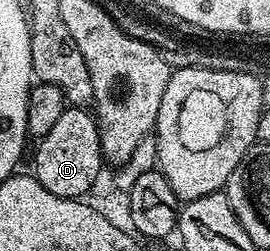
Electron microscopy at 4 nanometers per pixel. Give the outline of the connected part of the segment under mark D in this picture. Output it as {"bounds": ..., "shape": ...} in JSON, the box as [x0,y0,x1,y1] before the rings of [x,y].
{"bounds":[32,107,104,198],"shape":[[[67,107],[52,131],[48,131],[48,135],[44,135],[37,145],[32,176],[45,189],[52,191],[52,195],[85,198],[85,193],[97,183],[104,166],[98,123],[93,112],[82,107]]]}

